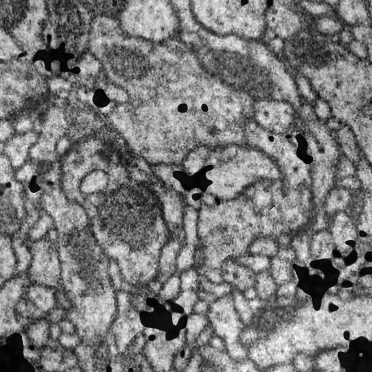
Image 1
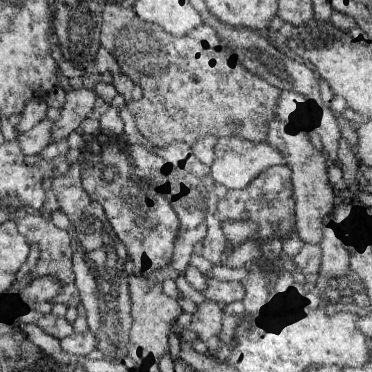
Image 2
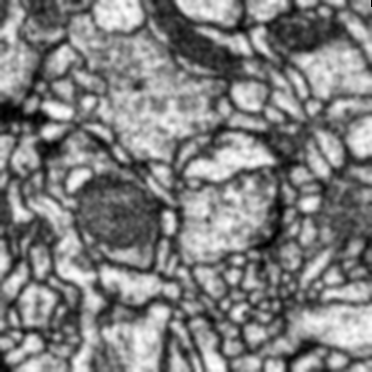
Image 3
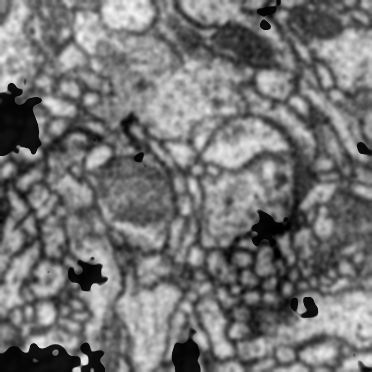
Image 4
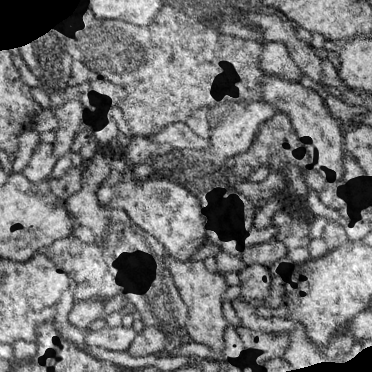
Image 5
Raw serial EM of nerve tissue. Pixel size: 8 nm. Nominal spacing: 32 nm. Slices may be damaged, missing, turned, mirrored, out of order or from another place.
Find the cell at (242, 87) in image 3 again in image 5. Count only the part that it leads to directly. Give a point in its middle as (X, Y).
(276, 59)

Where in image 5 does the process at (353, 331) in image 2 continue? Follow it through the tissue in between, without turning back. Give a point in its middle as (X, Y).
(323, 294)

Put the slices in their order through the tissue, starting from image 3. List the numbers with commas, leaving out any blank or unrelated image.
3, 4, 1, 2, 5

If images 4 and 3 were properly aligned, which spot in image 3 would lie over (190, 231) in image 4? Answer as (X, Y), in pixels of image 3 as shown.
(175, 250)

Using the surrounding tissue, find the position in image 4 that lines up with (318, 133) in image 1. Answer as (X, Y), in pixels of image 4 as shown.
(323, 103)

